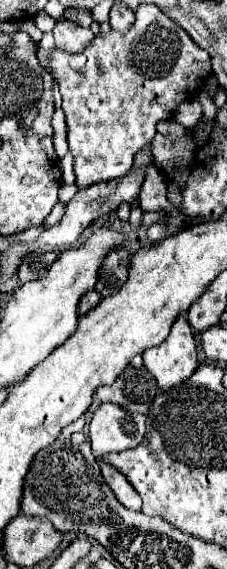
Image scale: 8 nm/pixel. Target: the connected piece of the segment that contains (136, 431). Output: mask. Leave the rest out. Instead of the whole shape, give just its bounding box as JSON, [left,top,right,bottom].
[88,403,144,457]

